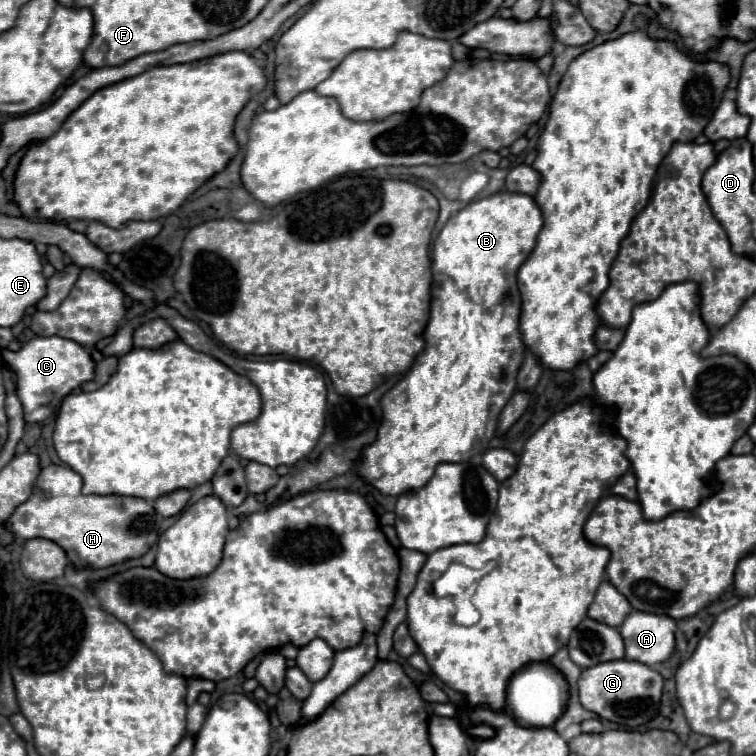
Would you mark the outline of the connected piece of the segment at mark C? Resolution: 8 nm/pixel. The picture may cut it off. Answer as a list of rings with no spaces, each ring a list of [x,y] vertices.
[[[35,336],[17,352],[5,348],[3,360],[13,368],[17,376],[17,396],[23,404],[25,422],[34,424],[49,418],[61,404],[61,400],[77,390],[83,382],[93,380],[95,364],[85,348],[73,340],[65,340],[59,336]]]

